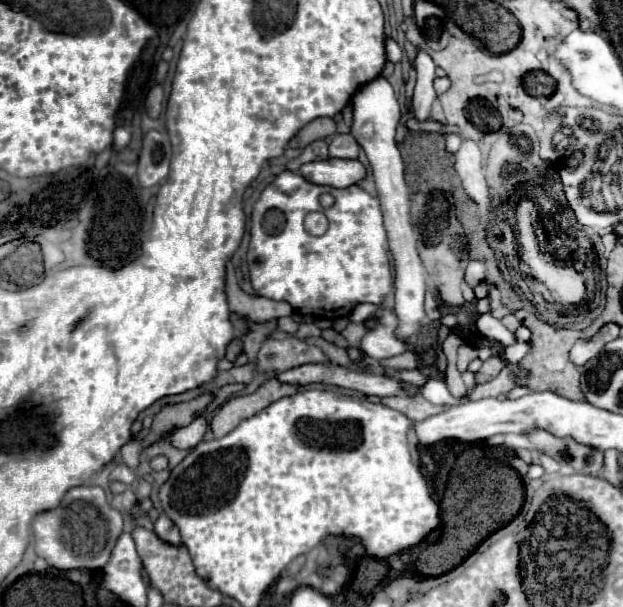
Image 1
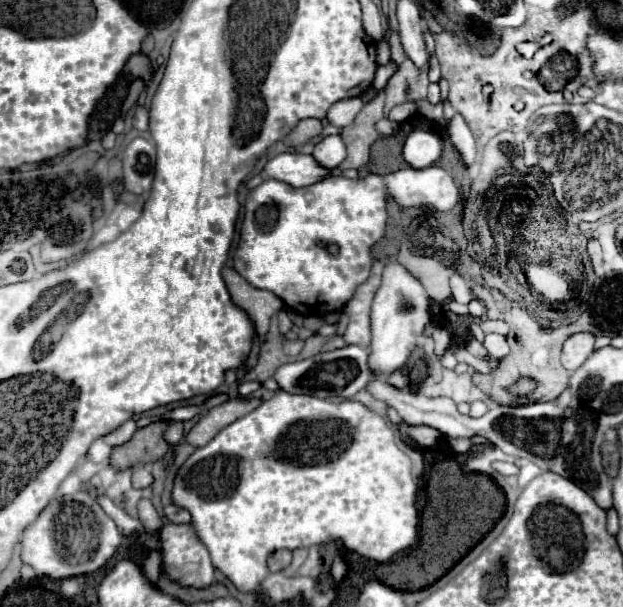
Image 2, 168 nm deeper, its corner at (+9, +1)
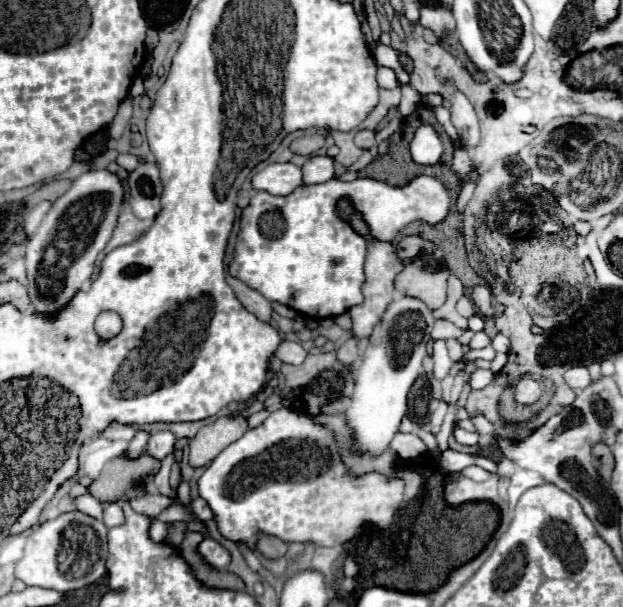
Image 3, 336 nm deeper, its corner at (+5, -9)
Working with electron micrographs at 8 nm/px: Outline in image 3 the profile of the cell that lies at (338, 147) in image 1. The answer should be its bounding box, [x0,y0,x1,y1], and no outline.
[302,157,334,183]

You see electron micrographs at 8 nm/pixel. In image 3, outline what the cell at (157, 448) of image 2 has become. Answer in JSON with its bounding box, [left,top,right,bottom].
[88,453,160,501]

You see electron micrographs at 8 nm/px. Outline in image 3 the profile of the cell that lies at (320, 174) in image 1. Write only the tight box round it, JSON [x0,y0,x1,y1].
[252,163,302,195]

